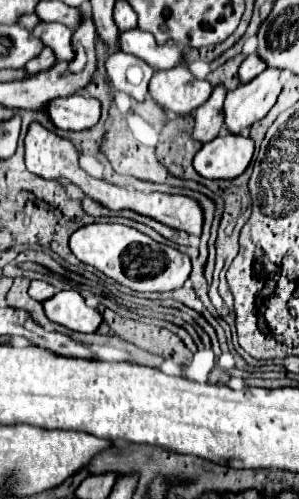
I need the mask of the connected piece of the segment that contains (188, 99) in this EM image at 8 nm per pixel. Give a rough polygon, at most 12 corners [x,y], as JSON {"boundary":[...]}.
{"boundary":[[187,66],[159,70],[149,94],[175,114],[189,114],[211,94]]}

